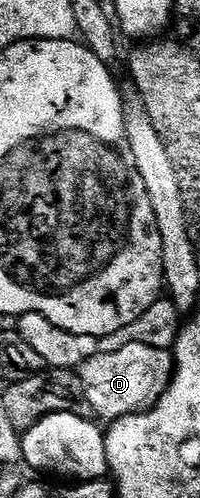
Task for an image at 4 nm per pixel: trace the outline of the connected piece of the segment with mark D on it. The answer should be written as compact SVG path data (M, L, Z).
M130 343L113 353L92 355L78 367L77 374L83 383L86 406L92 407L100 415L100 420L114 421L150 409L171 384L175 360L170 350L162 351L153 345Z

